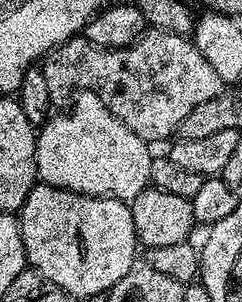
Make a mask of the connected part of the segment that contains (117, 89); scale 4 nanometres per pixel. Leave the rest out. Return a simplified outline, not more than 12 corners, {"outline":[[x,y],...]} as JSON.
{"outline":[[189,37],[46,53],[54,106],[93,93],[146,143],[223,91]]}

